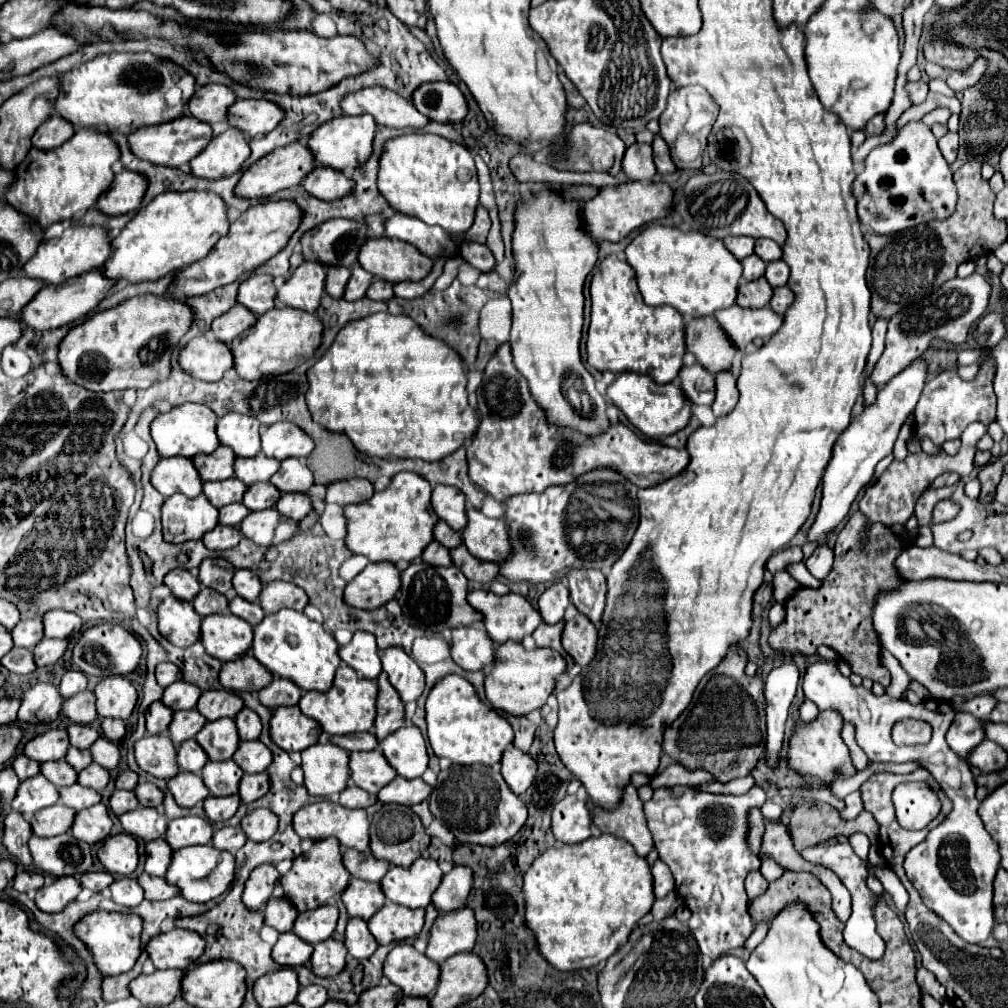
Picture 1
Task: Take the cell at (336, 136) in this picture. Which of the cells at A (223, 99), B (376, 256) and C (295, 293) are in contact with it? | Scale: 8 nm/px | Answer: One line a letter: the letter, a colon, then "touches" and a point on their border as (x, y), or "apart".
A: apart
B: apart
C: apart

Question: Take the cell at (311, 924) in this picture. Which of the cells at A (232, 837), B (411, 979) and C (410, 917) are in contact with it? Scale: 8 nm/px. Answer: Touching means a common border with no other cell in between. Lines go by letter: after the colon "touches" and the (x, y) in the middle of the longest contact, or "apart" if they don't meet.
A: apart
B: apart
C: apart

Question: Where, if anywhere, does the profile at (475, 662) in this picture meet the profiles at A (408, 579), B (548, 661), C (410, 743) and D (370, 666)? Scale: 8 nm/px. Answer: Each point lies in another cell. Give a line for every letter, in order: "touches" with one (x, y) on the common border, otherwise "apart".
A: touches (461, 626)
B: touches (494, 656)
C: apart
D: apart

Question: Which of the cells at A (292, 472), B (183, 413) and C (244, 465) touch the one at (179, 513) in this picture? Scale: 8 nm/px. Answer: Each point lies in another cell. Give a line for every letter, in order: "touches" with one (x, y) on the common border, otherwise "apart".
A: apart
B: apart
C: apart

